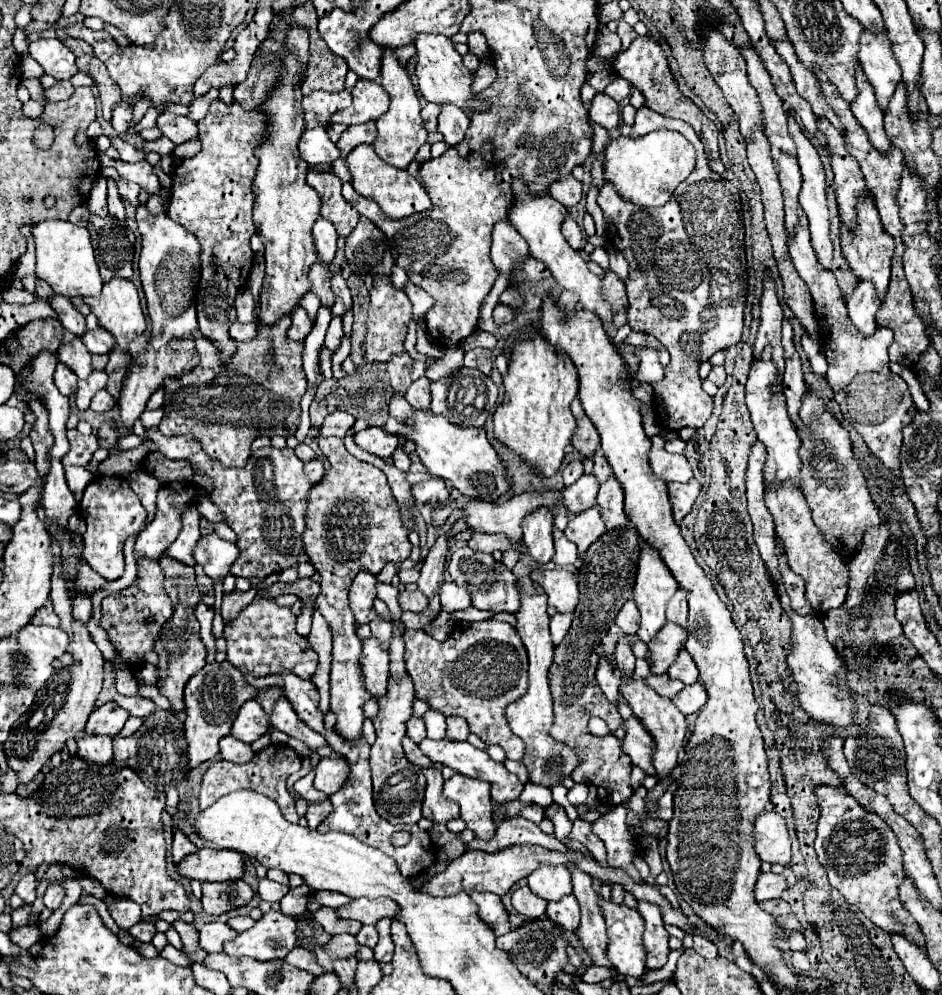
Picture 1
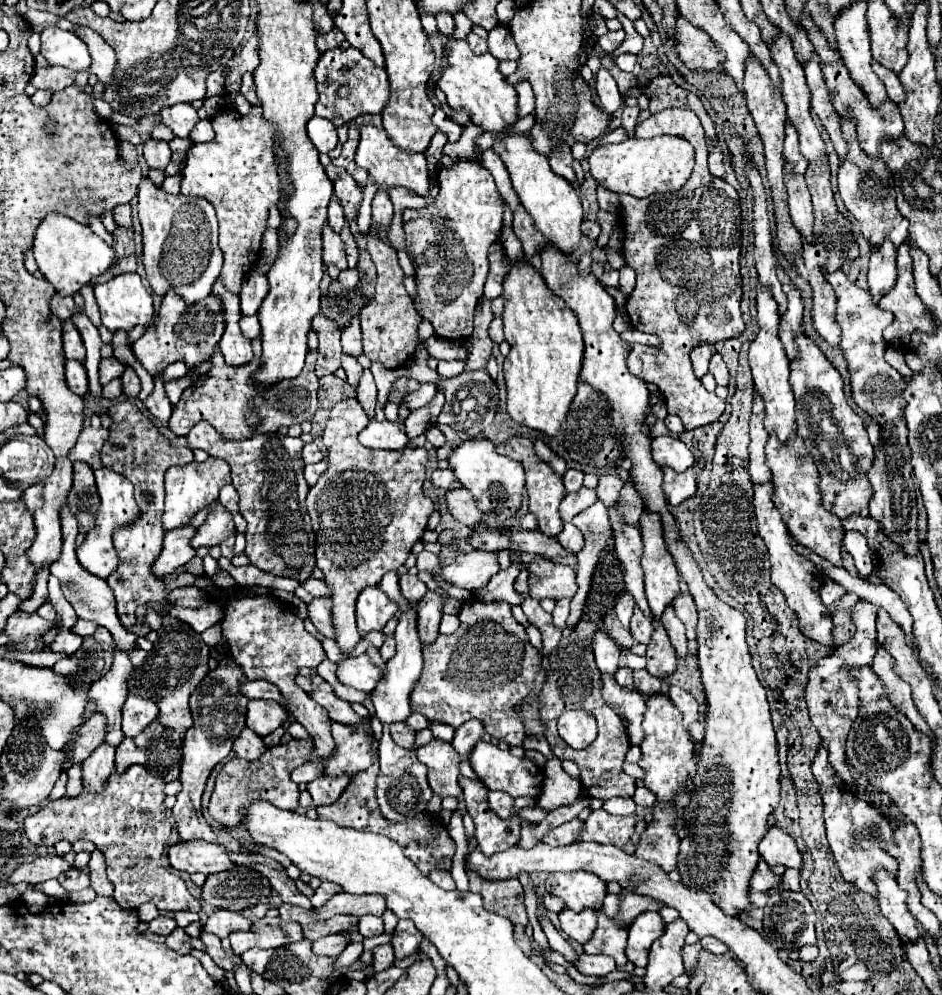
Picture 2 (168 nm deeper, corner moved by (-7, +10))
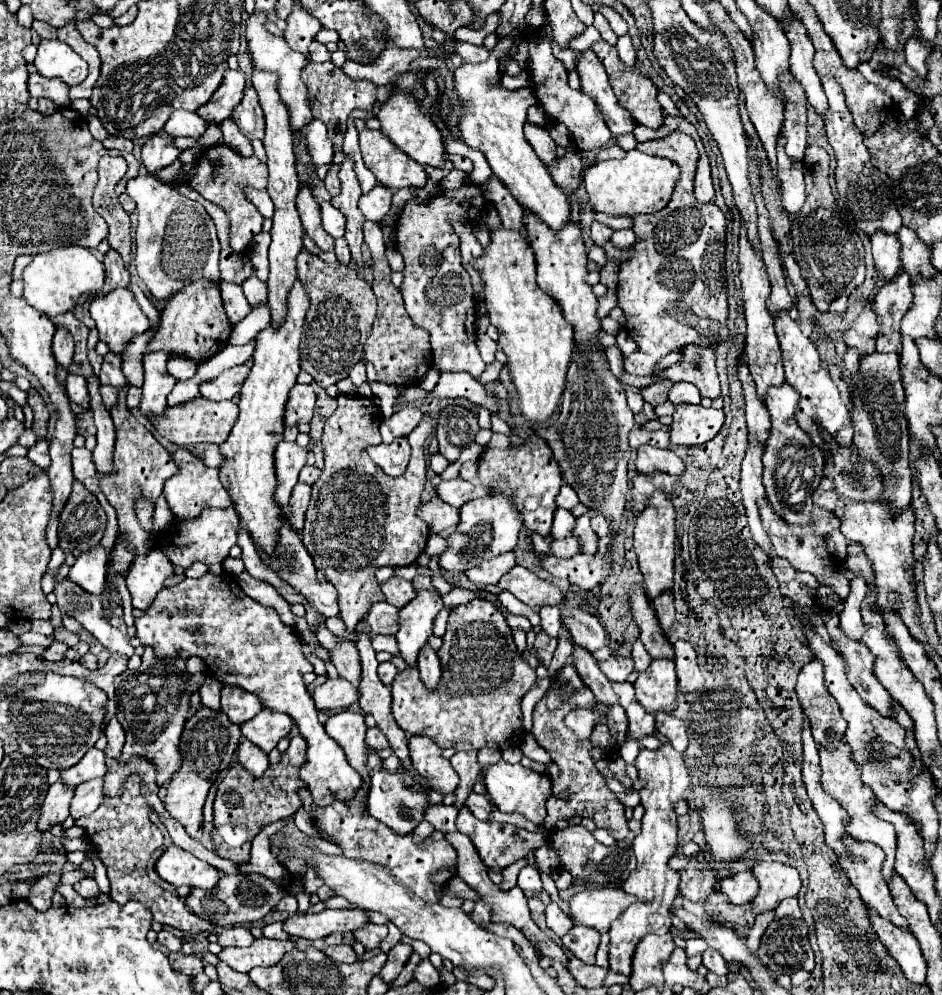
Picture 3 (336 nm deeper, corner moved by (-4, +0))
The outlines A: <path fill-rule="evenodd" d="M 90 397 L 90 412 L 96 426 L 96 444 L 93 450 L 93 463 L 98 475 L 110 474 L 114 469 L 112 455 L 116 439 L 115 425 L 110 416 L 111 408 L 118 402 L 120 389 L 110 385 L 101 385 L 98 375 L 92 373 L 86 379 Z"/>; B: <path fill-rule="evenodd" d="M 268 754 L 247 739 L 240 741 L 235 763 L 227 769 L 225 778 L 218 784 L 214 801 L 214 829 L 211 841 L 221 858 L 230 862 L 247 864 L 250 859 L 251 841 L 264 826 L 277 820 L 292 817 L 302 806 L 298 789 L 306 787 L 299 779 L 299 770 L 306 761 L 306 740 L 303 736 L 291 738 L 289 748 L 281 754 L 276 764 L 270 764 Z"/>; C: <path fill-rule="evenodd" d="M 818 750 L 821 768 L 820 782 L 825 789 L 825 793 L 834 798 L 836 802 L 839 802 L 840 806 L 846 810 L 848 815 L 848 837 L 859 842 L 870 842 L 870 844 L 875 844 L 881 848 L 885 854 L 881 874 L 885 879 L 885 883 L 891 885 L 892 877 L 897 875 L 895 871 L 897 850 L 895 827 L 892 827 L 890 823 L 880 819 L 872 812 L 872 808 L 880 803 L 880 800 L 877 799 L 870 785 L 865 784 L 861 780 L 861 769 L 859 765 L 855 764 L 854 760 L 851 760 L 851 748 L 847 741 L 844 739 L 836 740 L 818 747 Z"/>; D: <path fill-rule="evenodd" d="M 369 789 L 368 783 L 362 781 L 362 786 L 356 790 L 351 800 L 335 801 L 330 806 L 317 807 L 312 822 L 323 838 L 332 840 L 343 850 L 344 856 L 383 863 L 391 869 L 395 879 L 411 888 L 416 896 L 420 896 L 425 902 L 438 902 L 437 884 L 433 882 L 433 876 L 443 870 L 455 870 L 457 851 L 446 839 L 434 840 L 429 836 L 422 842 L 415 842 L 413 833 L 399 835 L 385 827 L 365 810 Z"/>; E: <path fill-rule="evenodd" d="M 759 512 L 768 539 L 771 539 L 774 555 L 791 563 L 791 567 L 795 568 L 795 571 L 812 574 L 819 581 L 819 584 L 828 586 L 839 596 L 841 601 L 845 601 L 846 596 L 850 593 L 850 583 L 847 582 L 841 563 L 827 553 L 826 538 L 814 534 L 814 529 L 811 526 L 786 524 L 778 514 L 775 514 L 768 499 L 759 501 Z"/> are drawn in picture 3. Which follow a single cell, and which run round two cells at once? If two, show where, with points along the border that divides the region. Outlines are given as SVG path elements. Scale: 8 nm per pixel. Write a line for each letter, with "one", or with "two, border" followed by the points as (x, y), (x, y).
A: two, border (102, 385), (98, 388), (98, 392), (101, 396), (102, 404), (109, 411)
B: two, border (235, 762), (237, 761), (255, 776), (261, 775), (270, 764)
C: one
D: one
E: one

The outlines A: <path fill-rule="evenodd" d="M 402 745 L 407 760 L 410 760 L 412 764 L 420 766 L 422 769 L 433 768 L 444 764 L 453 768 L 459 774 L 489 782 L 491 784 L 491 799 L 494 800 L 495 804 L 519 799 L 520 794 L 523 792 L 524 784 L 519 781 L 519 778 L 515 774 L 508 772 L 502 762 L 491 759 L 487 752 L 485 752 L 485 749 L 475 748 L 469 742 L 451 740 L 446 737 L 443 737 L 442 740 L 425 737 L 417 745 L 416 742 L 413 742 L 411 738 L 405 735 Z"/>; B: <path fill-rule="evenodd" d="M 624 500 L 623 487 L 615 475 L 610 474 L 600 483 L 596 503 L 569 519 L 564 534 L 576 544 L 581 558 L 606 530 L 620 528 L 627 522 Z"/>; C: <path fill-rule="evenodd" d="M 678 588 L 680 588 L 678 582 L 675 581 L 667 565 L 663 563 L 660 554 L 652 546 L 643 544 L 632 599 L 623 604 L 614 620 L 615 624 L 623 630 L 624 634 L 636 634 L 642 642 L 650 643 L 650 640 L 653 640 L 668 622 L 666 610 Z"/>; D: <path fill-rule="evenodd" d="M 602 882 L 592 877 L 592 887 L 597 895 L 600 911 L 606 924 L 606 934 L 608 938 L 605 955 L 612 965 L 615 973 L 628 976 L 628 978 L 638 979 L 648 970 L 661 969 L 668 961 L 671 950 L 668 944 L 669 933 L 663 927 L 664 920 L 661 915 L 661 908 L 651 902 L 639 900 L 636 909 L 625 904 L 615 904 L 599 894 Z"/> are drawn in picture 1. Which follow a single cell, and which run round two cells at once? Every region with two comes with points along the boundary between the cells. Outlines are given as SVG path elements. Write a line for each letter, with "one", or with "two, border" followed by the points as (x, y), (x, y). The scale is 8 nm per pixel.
A: two, border (419, 745), (418, 747), (437, 765)
B: two, border (596, 503), (600, 508), (600, 513), (607, 529)
C: two, border (632, 598), (639, 613), (639, 625), (636, 633)
D: two, border (636, 909), (643, 921), (641, 942), (645, 952), (646, 968)

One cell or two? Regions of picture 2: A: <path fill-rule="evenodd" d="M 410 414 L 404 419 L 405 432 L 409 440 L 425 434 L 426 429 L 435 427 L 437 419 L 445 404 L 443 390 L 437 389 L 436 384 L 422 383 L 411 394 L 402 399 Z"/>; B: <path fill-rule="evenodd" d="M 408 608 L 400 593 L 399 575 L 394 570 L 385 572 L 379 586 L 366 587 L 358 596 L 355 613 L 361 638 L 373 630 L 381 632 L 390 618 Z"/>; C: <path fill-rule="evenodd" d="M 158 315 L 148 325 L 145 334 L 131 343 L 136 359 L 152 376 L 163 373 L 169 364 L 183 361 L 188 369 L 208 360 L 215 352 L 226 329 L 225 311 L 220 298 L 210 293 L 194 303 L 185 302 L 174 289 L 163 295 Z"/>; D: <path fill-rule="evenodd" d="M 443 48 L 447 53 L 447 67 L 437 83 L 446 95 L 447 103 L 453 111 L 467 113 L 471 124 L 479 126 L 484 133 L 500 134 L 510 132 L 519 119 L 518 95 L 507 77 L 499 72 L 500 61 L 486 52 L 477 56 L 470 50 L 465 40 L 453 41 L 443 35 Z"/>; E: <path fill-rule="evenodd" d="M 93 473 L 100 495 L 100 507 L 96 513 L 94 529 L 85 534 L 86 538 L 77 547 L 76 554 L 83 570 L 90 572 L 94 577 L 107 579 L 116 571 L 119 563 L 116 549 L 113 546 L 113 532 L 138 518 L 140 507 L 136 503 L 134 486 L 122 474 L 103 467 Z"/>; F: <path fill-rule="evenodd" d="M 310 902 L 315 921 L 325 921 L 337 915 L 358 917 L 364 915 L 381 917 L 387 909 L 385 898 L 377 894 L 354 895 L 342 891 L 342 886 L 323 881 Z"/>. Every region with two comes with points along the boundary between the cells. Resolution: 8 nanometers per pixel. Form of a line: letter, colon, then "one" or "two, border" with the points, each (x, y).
A: two, border (437, 389), (432, 400), (427, 405), (410, 411)
B: two, border (378, 587), (397, 603), (399, 612)
C: one
D: one
E: one
F: two, border (341, 891), (335, 893), (314, 909)

